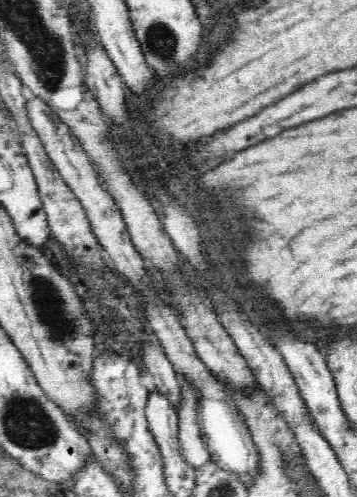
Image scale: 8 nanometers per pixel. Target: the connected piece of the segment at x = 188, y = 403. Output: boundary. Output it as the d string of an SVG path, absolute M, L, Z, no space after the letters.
M176 374L177 380L181 385L181 398L178 404L178 445L181 446L180 452L187 464L193 468L202 467L210 460L211 455L202 439L201 425L199 425L199 397L197 389L191 385L183 375Z

